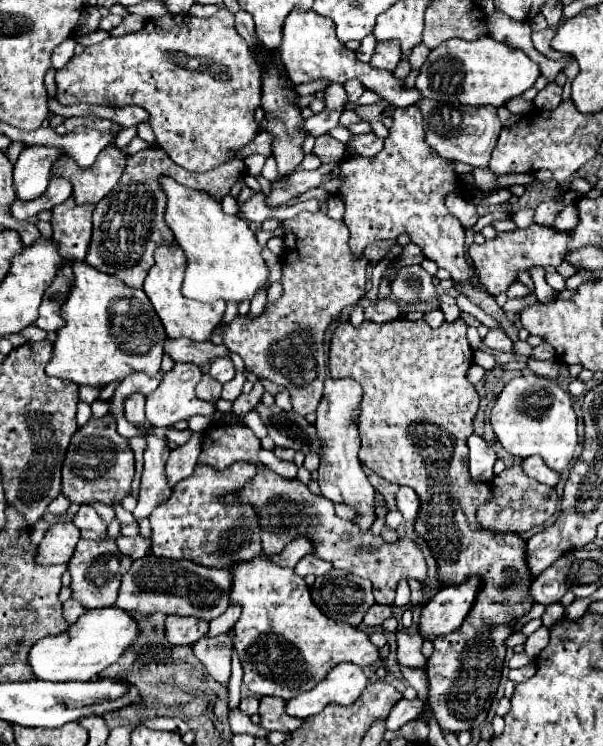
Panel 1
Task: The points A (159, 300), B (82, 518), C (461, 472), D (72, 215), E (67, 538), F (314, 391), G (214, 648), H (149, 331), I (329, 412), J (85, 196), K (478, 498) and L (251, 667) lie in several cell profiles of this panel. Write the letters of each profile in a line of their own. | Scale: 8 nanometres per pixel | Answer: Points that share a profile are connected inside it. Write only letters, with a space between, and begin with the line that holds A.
A
B
C K
D
E
F
G
H
I
J
L

